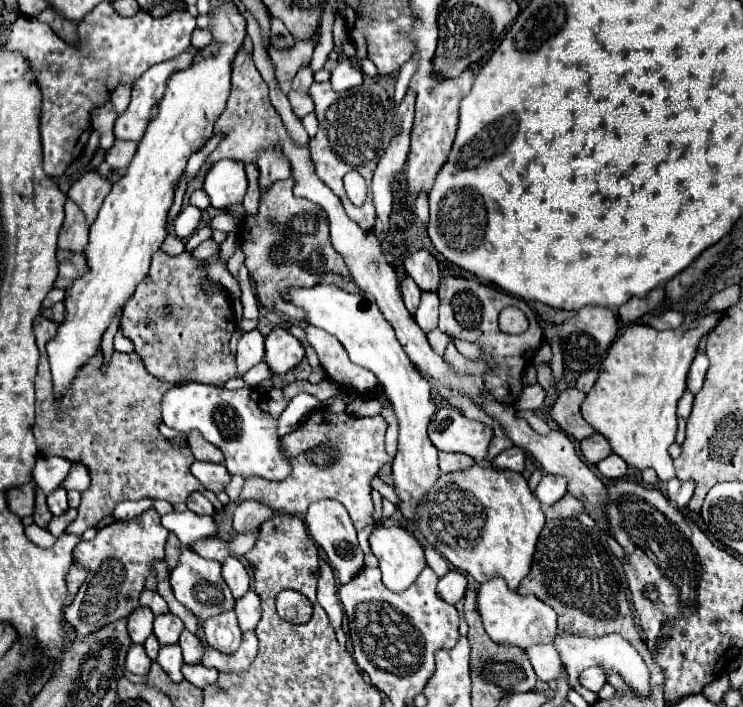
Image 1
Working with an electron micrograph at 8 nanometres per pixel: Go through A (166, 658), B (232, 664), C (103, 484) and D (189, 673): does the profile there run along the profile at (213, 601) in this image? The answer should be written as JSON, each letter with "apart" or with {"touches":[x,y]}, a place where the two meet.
{"A":"apart","B":"apart","C":"apart","D":"apart"}

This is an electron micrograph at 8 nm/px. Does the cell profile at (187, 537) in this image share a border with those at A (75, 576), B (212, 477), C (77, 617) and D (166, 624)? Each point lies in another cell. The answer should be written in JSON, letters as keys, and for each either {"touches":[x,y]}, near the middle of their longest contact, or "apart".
{"A":"apart","B":"apart","C":{"touches":[163,525]},"D":"apart"}

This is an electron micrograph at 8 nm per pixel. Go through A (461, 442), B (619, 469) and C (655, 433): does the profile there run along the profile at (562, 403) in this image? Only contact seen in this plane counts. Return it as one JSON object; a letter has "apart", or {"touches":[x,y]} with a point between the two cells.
{"A":"apart","B":"apart","C":{"touches":[583,416]}}

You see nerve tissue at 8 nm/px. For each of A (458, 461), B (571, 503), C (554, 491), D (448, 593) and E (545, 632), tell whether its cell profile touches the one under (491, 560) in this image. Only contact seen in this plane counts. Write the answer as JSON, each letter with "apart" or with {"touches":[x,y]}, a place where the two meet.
{"A":{"touches":[457,471]},"B":{"touches":[544,513]},"C":{"touches":[537,499]},"D":{"touches":[460,571]},"E":{"touches":[502,581]}}

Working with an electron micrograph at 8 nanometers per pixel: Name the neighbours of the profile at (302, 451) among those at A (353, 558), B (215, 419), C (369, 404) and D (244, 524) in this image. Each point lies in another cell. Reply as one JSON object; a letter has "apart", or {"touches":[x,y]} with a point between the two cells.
{"A":{"touches":[341,504]},"B":{"touches":[276,480]},"C":{"touches":[361,416]},"D":{"touches":[262,503]}}

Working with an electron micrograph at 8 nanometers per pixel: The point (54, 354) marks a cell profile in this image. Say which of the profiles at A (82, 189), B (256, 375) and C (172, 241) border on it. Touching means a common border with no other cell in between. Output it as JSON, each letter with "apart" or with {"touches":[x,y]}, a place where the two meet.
{"A":{"touches":[101,204]},"B":"apart","C":{"touches":[163,239]}}

